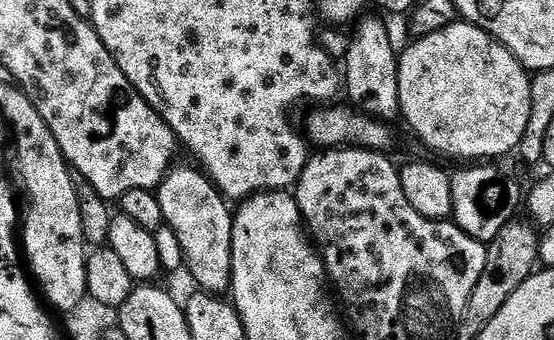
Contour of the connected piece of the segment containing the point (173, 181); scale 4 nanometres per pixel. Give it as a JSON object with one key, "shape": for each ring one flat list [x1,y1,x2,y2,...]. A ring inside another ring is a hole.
{"shape":[[172,166,167,178,159,184,157,194,161,201,164,224,177,233,181,241,186,274,195,278,200,292,222,296,231,290,231,234,233,211,219,188,207,178,198,166]]}

